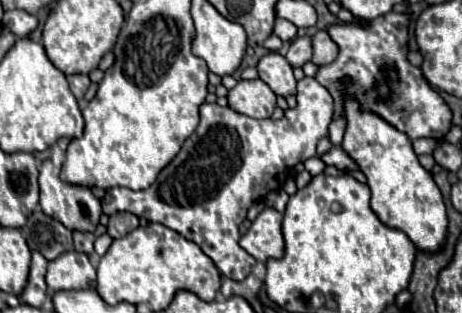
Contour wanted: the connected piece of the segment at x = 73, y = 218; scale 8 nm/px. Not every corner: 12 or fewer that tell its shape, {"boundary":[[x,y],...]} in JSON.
{"boundary":[[45,160],[41,208],[69,230],[93,232],[101,202]]}

